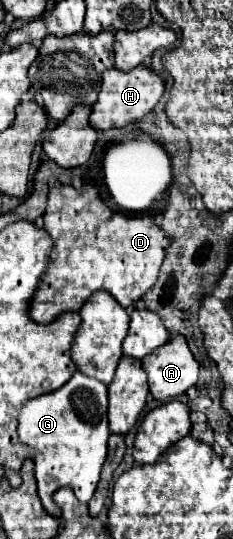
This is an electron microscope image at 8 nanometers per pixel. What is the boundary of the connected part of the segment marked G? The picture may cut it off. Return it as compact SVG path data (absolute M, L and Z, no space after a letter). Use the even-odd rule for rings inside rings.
M77 371L61 389L29 399L21 407L17 417L17 437L19 443L27 447L27 458L33 457L35 461L39 497L53 517L61 515L61 509L53 501L53 493L59 487L73 487L75 497L83 503L87 503L95 493L107 457L107 405L107 385Z

